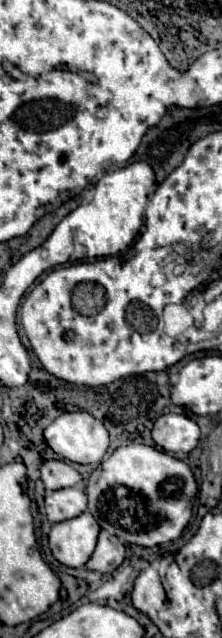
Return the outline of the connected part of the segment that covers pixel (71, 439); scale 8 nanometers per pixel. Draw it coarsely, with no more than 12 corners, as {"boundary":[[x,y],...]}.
{"boundary":[[65,412],[45,440],[69,462],[99,464],[109,432],[89,412]]}

